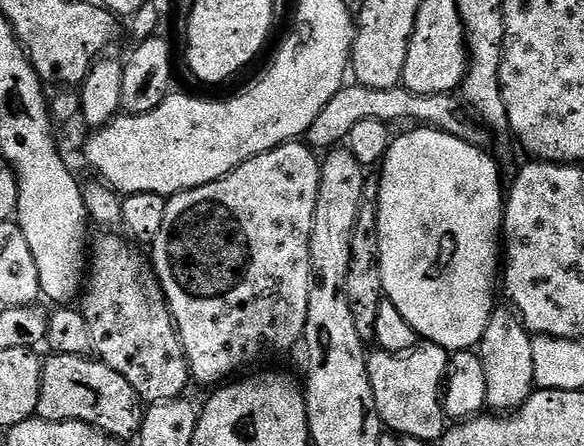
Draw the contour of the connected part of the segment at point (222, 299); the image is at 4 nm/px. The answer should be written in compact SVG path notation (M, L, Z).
M293 141L293 142L291 142L291 143L284 143L284 144L282 144L282 145L281 145L281 147L276 147L276 148L275 148L275 149L274 149L274 150L273 150L273 151L267 151L267 152L266 152L266 153L262 153L262 154L261 154L261 155L255 155L255 157L253 157L253 159L247 159L247 160L246 160L246 162L244 162L244 163L243 163L243 164L242 164L242 165L238 165L238 166L237 166L237 167L236 167L236 168L234 168L234 170L232 170L232 172L231 172L231 173L229 173L229 174L228 174L228 175L224 175L224 176L223 176L223 177L222 177L222 178L220 178L220 179L219 179L219 180L218 180L218 181L214 181L214 182L213 182L213 183L207 183L207 184L206 184L206 185L202 185L202 186L201 186L201 187L195 187L195 188L194 188L194 189L190 189L190 190L189 190L189 191L181 191L181 192L180 192L180 194L179 194L179 195L173 195L173 196L171 196L171 198L169 198L169 199L168 199L168 204L167 204L167 205L166 205L166 217L165 217L165 219L163 219L163 220L162 220L162 233L158 233L158 237L157 237L157 238L156 238L156 240L155 240L155 241L154 241L154 242L153 242L153 243L151 243L151 245L150 245L150 262L151 262L151 264L152 264L152 266L153 266L153 268L154 268L154 270L155 270L155 273L156 273L156 280L157 280L157 281L158 281L158 282L160 282L160 287L161 287L161 289L162 289L162 290L164 290L164 300L165 300L165 301L167 301L167 302L168 302L168 308L169 308L169 309L170 309L170 313L171 313L171 314L172 314L172 320L174 320L174 321L175 321L175 323L176 323L176 332L178 332L178 333L179 333L179 335L180 335L180 340L181 340L181 341L182 341L182 345L183 345L183 346L184 346L184 352L185 352L185 353L186 353L186 357L187 357L187 358L188 358L188 373L189 373L189 376L191 376L191 378L192 378L192 379L193 379L193 380L195 380L195 382L196 382L196 379L197 379L197 381L198 381L198 382L200 382L200 383L216 383L216 384L212 384L212 385L220 385L220 384L223 384L223 383L224 383L224 382L225 382L225 380L227 380L227 379L228 379L228 378L229 378L229 377L232 377L232 376L235 376L235 375L236 375L236 374L237 374L237 373L240 373L240 372L243 372L243 371L244 371L244 370L245 370L245 369L248 369L248 368L244 368L244 369L243 369L243 367L248 367L248 366L250 366L250 365L251 365L251 363L252 363L252 362L254 362L254 361L255 361L255 359L260 359L260 358L262 358L262 357L263 357L263 355L272 355L272 354L274 354L274 353L275 353L275 351L288 351L288 350L290 350L290 349L291 349L291 347L292 347L292 346L294 346L294 345L295 345L295 343L296 343L296 346L297 346L297 344L299 344L299 343L300 343L300 342L301 342L301 340L303 340L303 337L304 337L304 330L305 330L305 329L306 329L306 317L307 317L307 316L308 316L308 310L309 310L309 309L310 309L310 293L311 293L311 292L312 292L312 258L311 258L311 257L310 257L310 237L311 237L311 236L312 236L312 230L313 230L313 229L314 229L314 209L315 209L315 208L316 208L316 206L317 206L317 205L318 205L318 189L319 189L319 188L320 188L320 165L321 165L321 160L320 160L320 159L319 159L319 158L318 158L318 155L317 155L317 152L315 152L315 151L313 151L313 150L312 150L312 148L311 148L311 147L309 147L309 146L308 146L308 144L307 144L307 142L304 142L304 141Z

